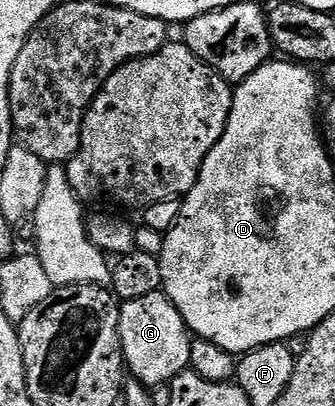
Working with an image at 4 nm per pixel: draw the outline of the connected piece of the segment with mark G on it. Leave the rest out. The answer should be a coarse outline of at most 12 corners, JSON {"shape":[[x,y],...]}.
{"shape":[[163,291],[120,305],[127,372],[171,383],[190,366],[190,336]]}

